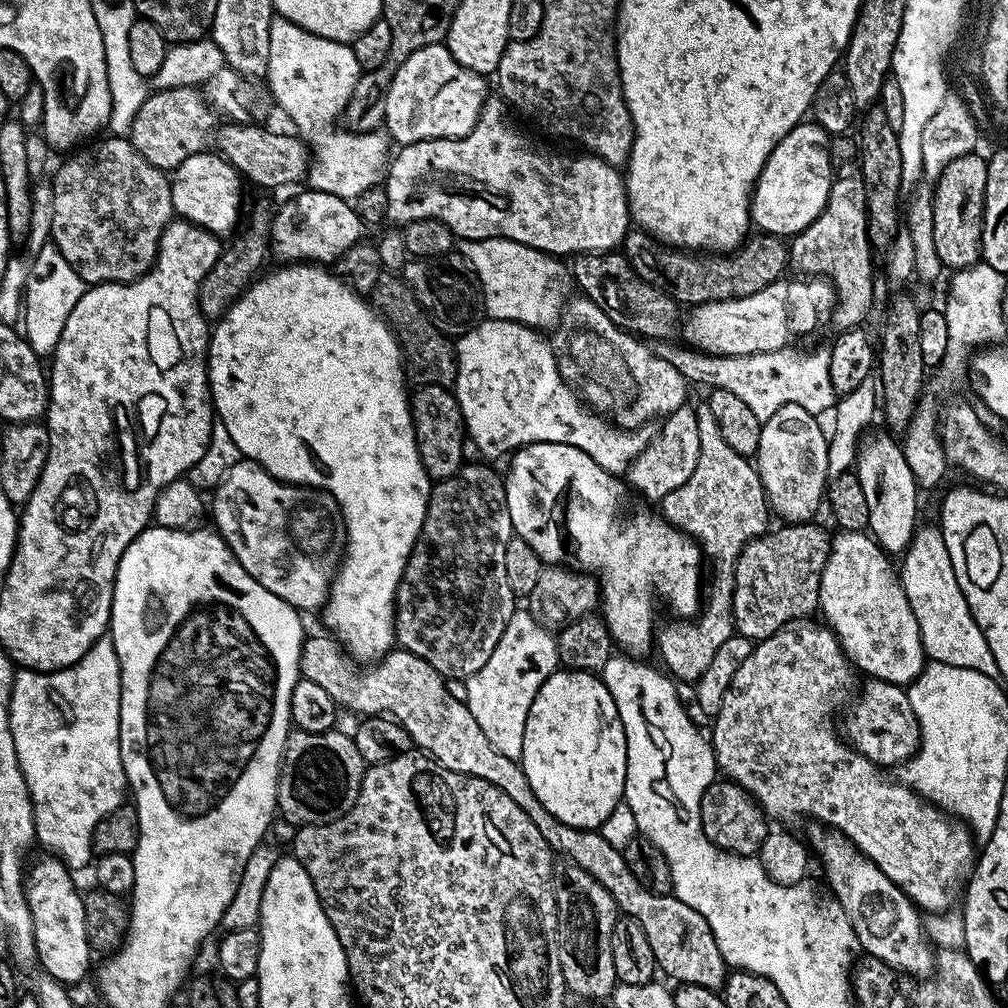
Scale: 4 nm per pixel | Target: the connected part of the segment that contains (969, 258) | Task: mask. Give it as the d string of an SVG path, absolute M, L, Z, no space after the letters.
M979 151L962 154L962 158L954 158L946 170L934 182L932 188L932 213L934 214L934 250L938 250L941 265L948 270L969 268L972 264L981 263L980 247L982 246L982 230L984 229L984 203L986 202L986 174L988 160L980 157Z

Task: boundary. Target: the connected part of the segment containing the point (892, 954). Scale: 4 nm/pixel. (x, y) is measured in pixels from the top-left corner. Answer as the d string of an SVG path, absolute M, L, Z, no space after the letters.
M819 822L809 823L807 841L811 849L820 855L824 874L832 887L835 903L842 906L843 913L854 927L859 949L871 959L880 960L889 968L909 977L926 980L935 973L935 949L924 934L926 926L912 900L904 893L850 838L834 828Z

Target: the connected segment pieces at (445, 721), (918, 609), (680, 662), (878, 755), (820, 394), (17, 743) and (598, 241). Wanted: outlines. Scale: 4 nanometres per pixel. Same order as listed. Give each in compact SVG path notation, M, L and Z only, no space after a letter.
M309 635L300 647L300 675L303 679L318 682L318 686L323 686L326 694L330 694L330 698L334 698L341 709L352 707L360 712L361 717L384 713L397 720L410 734L413 745L446 766L446 770L470 774L498 786L502 794L526 810L526 818L534 822L538 834L546 838L549 848L557 857L569 856L567 859L571 863L582 866L582 870L598 878L598 882L602 882L602 886L606 886L608 893L616 899L617 909L640 923L650 942L650 950L654 950L656 967L661 973L665 972L680 984L723 989L730 969L724 961L722 950L718 950L710 922L706 922L706 918L698 914L694 906L686 906L686 902L679 900L675 894L654 892L647 888L624 861L623 851L610 846L610 842L606 842L597 829L566 826L566 822L554 818L554 814L550 814L550 810L538 802L538 794L534 794L524 767L506 758L506 754L498 754L498 750L490 746L490 738L482 734L482 726L474 722L474 714L470 714L467 704L457 693L455 696L447 688L449 685L445 677L436 672L434 666L413 652L393 650L365 667L368 669L359 676L355 668L357 665L350 659L349 653L331 635L323 635Z
M935 523L925 528L924 525L917 527L902 559L904 566L898 570L900 585L910 602L910 610L914 610L914 618L918 618L925 657L929 661L976 670L999 681L1001 674L998 662L994 660L986 638L972 616L970 606L962 594L962 586L958 586L958 578L954 578L950 550L946 550L946 538L939 527Z
M700 410L696 417L700 435L698 466L694 466L694 474L690 474L686 483L666 494L662 501L662 516L684 535L697 541L703 555L712 559L712 585L709 588L707 585L706 599L699 615L673 619L673 624L665 628L663 625L658 632L658 652L660 648L663 667L677 681L689 682L698 681L702 674L706 674L710 662L714 662L714 654L718 654L718 646L734 635L736 619L732 617L732 599L736 585L736 559L751 540L764 535L770 528L770 505L755 463L724 441L714 414Z
M871 678L865 681L859 693L860 701L858 696L855 703L843 713L842 732L849 745L866 758L870 758L872 764L878 764L885 770L892 770L892 767L895 769L897 766L902 766L919 750L918 718L915 717L914 709L910 706L907 691L901 685Z
M657 340L650 347L663 361L674 366L691 385L704 384L706 388L724 389L737 395L761 423L768 421L779 408L793 401L817 417L826 411L829 413L835 407L838 397L830 382L829 347L804 352L789 346L754 355L711 356L690 346L682 347L674 343L672 340Z
M111 635L99 636L86 650L86 654L76 664L69 668L59 668L57 672L33 672L31 670L17 671L12 683L12 697L8 707L10 714L10 730L14 734L14 750L18 754L18 762L22 774L26 778L28 793L32 799L32 809L34 810L34 826L36 827L36 840L56 859L66 865L69 870L84 868L93 863L94 853L92 851L92 835L94 826L110 810L114 810L119 804L125 803L128 780L124 777L124 767L122 766L122 754L120 753L120 663L118 662L118 650L114 650L114 642Z
M492 94L485 100L470 134L457 140L423 140L403 145L386 169L388 220L396 226L415 220L437 220L460 240L513 240L557 258L619 249L630 231L628 190L621 169L591 154L563 156L560 152L539 152L504 117L504 112L503 99Z

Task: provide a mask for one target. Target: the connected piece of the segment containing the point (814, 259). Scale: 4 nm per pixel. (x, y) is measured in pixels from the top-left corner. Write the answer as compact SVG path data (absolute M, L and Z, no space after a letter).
M858 174L850 177L836 176L830 186L830 194L828 195L828 201L826 206L822 210L822 214L818 214L818 218L814 218L814 222L810 222L810 226L806 226L800 232L797 232L795 236L790 240L790 264L793 269L797 268L797 273L803 274L805 277L810 276L822 276L825 280L832 283L832 287L836 289L837 306L834 313L835 323L840 323L841 329L847 330L849 328L861 327L865 322L864 319L868 316L868 311L872 308L872 255L874 255L874 249L870 241L868 240L868 203L866 202L866 186L864 185L864 179Z

